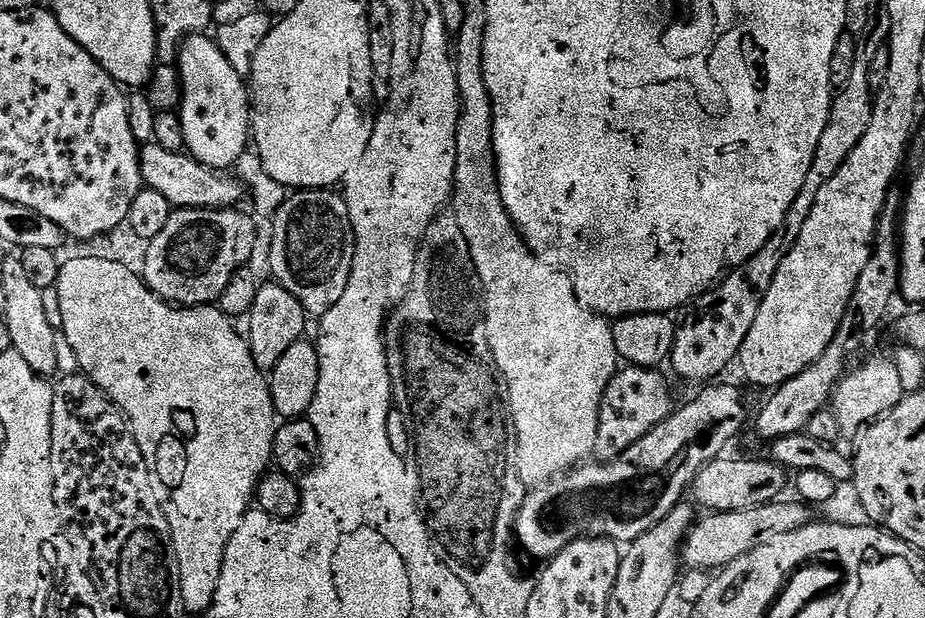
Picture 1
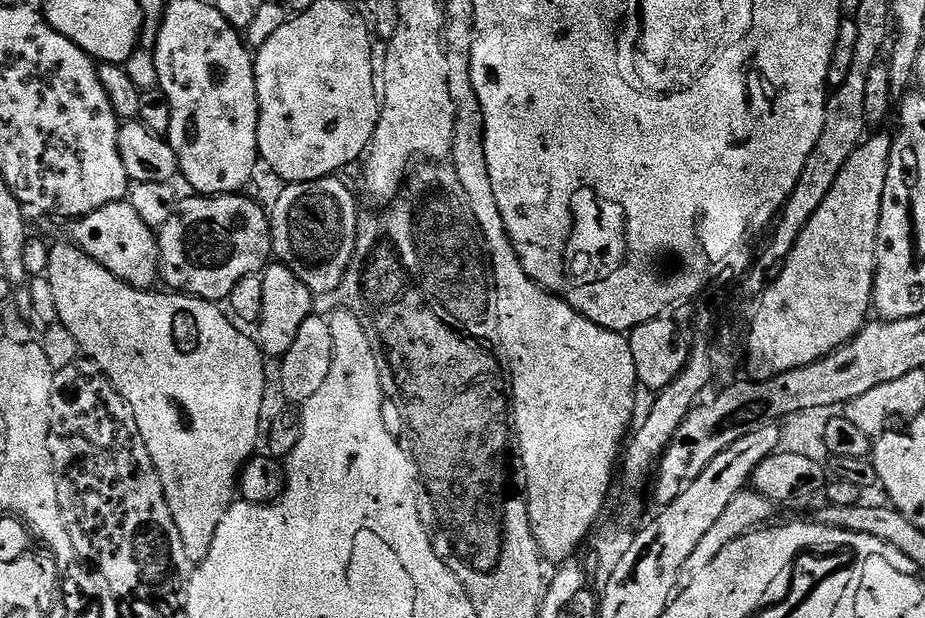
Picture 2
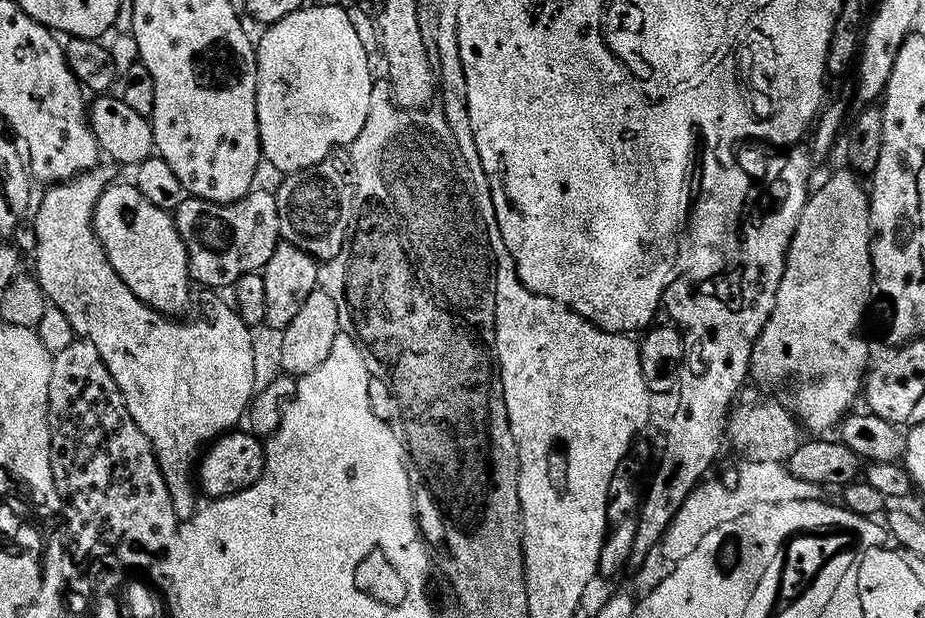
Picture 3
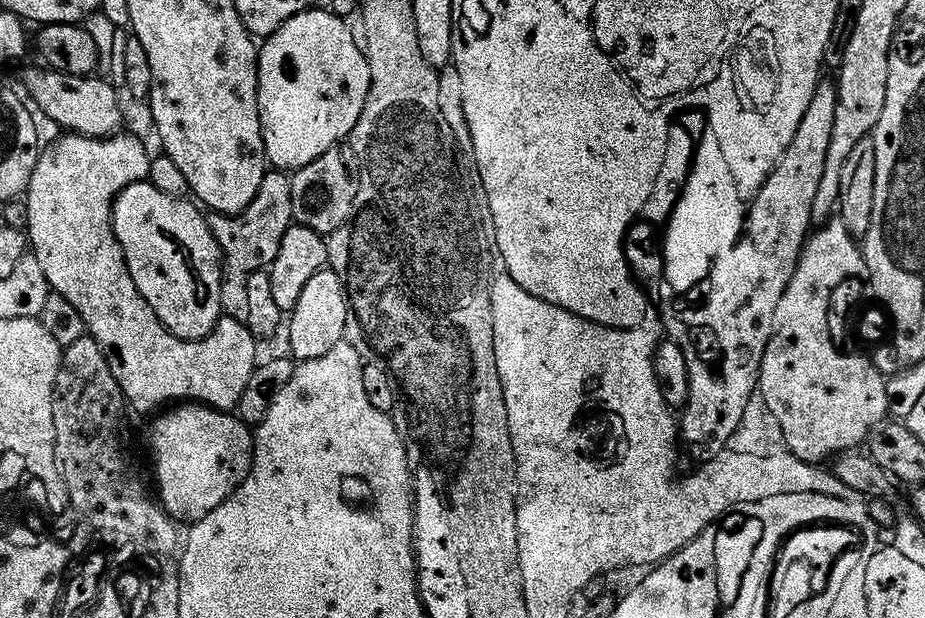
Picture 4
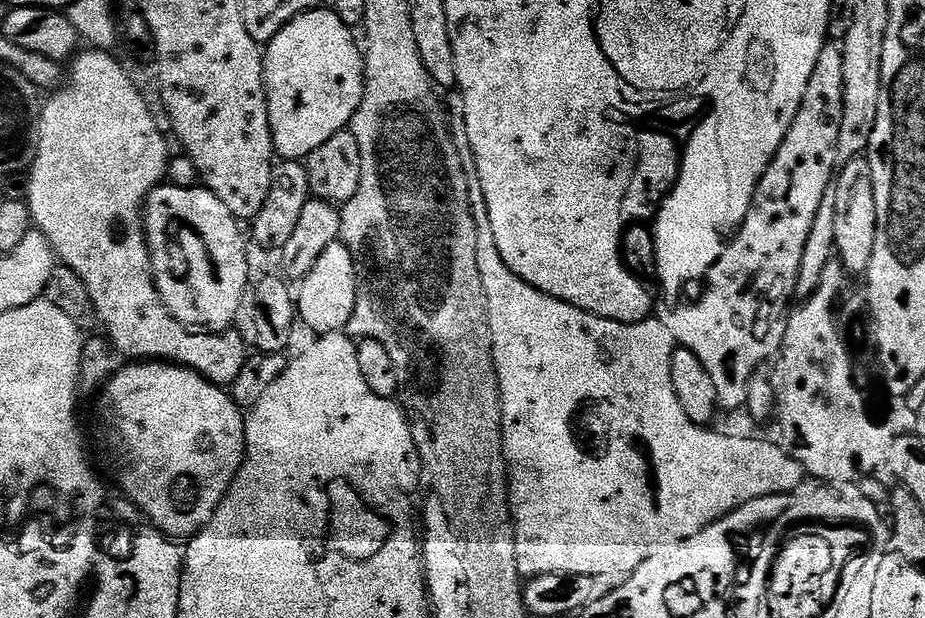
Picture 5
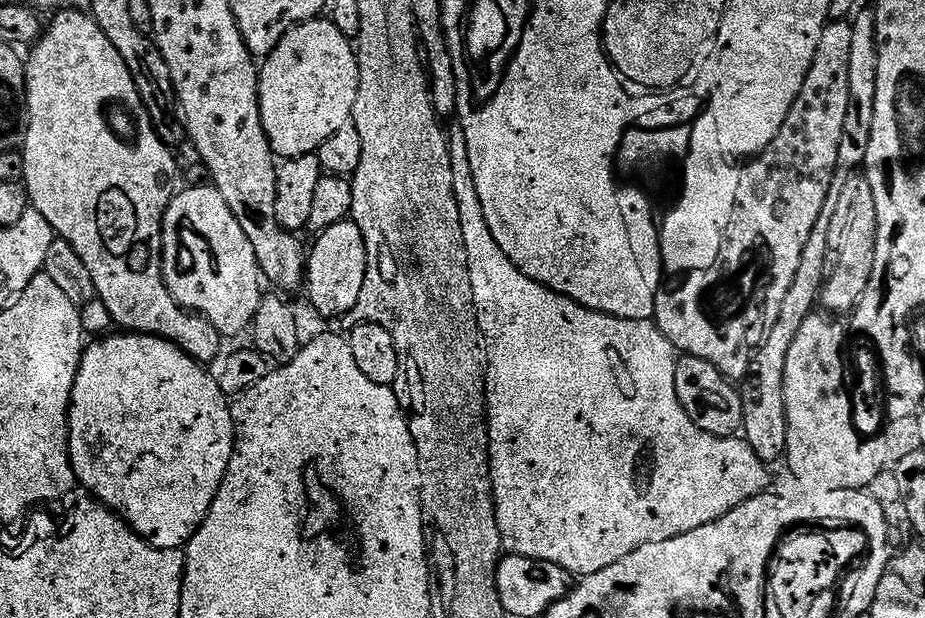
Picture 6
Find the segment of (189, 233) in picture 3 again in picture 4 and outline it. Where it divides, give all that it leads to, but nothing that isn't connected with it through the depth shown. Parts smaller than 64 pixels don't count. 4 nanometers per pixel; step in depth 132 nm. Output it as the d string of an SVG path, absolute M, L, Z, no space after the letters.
M265 171L262 186L252 205L237 216L208 216L208 225L220 247L220 254L227 271L251 274L265 271L278 258L282 238L293 227L292 181L283 171Z

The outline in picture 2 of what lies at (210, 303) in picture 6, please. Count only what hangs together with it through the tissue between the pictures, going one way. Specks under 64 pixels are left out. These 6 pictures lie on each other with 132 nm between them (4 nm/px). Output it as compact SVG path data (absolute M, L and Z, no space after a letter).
M127 199L106 204L79 217L73 224L76 224L72 228L73 234L76 235L76 247L81 248L91 260L97 260L102 267L110 270L110 274L145 290L155 285L152 283L157 283L160 263L157 233L138 216L136 209Z

